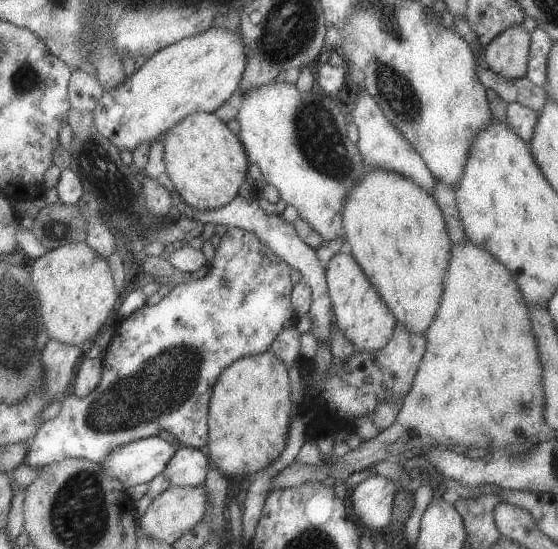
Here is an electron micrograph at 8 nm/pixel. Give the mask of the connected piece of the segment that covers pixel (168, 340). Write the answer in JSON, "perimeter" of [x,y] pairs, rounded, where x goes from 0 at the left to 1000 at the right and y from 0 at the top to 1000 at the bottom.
{"perimeter":[[[410,413],[405,424],[396,430],[392,454],[385,455],[385,466],[373,477],[373,499],[362,508],[344,508],[328,517],[308,517],[305,534],[287,546],[281,554],[262,552],[251,563],[237,568],[233,576],[215,579],[213,588],[203,597],[201,617],[190,632],[190,647],[185,656],[183,689],[179,699],[151,725],[125,719],[124,725],[111,725],[111,745],[99,763],[79,767],[65,789],[50,807],[50,823],[47,823],[47,838],[41,845],[57,852],[79,852],[97,842],[108,842],[120,834],[149,834],[165,842],[183,842],[204,816],[283,792],[290,783],[312,791],[319,805],[332,809],[333,814],[369,816],[375,801],[375,780],[371,772],[371,758],[375,749],[375,732],[384,714],[384,703],[398,681],[398,674],[405,674],[418,659],[439,648],[459,648],[471,641],[486,638],[487,623],[498,616],[498,610],[511,599],[529,594],[534,587],[530,568],[525,559],[522,536],[527,525],[520,510],[522,485],[513,481],[505,470],[491,466],[480,448],[473,448],[459,426],[434,419],[423,413]]]}

